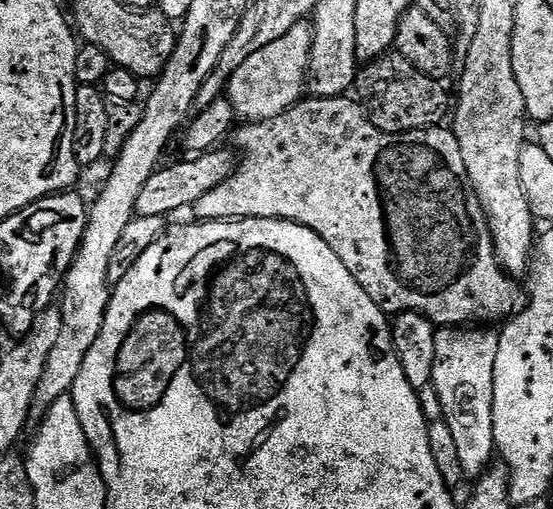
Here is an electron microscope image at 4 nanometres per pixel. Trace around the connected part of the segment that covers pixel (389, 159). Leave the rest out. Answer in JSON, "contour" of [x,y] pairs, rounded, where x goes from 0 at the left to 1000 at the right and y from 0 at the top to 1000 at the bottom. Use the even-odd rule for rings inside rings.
{"contour":[[[627,187],[550,193],[510,224],[486,236],[436,242],[423,259],[429,291],[425,297],[434,312],[430,328],[418,346],[403,354],[387,373],[380,373],[380,381],[373,381],[351,403],[353,430],[374,436],[378,432],[488,428],[490,432],[523,432],[553,444],[568,452],[568,460],[575,460],[575,468],[582,468],[582,475],[590,475],[590,483],[597,483],[597,491],[604,491],[611,507],[618,507],[618,523],[626,523],[626,530],[640,538],[647,562],[655,562],[655,570],[669,578],[673,591],[696,617],[754,613],[790,640],[875,640],[882,637],[881,629],[906,627],[904,631],[910,631],[928,611],[928,552],[904,525],[904,511],[897,505],[897,485],[890,473],[890,454],[882,448],[882,430],[875,426],[875,409],[868,403],[868,391],[852,367],[843,365],[835,295],[828,287],[825,261],[808,250],[790,248],[769,251],[765,259],[727,259],[714,267],[711,261],[693,259],[676,250],[665,236],[665,222],[656,210],[642,194],[637,194],[638,198],[629,194]]]}

